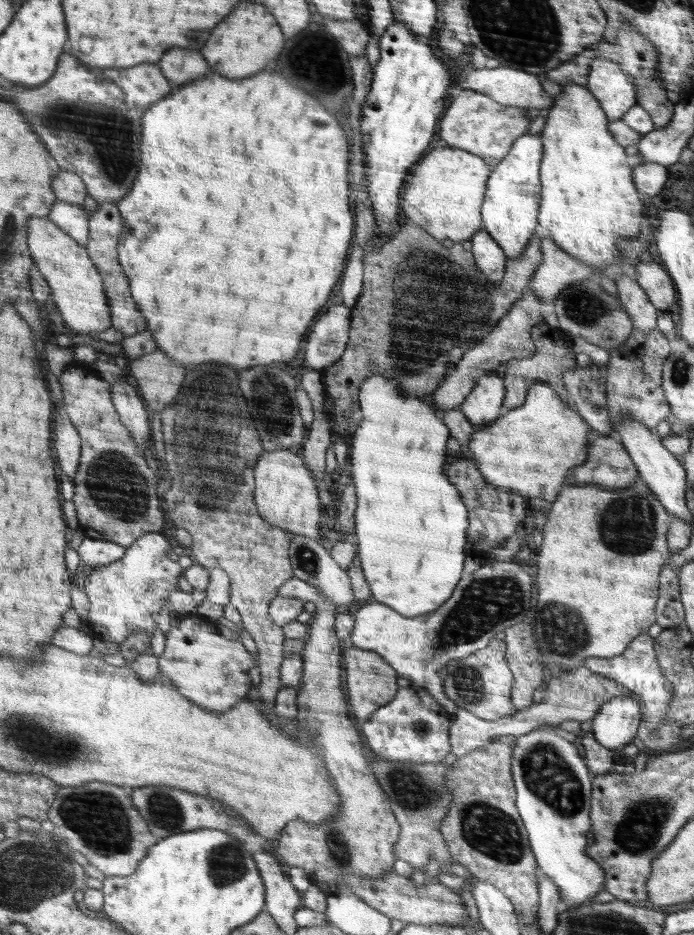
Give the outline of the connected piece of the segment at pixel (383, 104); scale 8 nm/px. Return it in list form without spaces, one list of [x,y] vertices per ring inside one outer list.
[[[394,22],[383,33],[383,36],[380,36],[379,40],[379,52],[381,53],[381,58],[378,59],[378,62],[373,66],[373,84],[370,84],[368,94],[366,95],[365,101],[361,104],[361,117],[359,118],[358,130],[361,136],[361,148],[363,148],[363,154],[365,154],[366,160],[366,192],[371,202],[371,211],[374,215],[374,220],[376,224],[377,233],[382,235],[390,236],[392,235],[392,226],[398,222],[398,200],[400,200],[400,190],[402,190],[402,184],[404,184],[404,176],[408,174],[410,166],[412,164],[417,164],[422,156],[422,152],[428,148],[430,140],[432,140],[432,134],[434,134],[434,128],[436,128],[436,122],[444,110],[444,98],[446,98],[446,92],[450,92],[448,88],[452,86],[454,82],[454,72],[440,60],[440,56],[424,42],[420,42],[420,37],[412,35],[412,31],[406,27],[403,22]]]

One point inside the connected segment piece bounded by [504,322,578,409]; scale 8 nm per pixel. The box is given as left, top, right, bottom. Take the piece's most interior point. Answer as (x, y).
(552, 358)

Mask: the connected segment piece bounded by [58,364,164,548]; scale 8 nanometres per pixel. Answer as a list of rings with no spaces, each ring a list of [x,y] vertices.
[[[87,364],[71,365],[60,378],[62,396],[64,396],[64,410],[72,424],[76,426],[82,438],[82,454],[80,466],[74,476],[76,494],[72,498],[78,514],[78,529],[89,539],[110,541],[128,548],[136,540],[148,532],[159,532],[164,524],[160,502],[156,496],[159,478],[146,466],[144,454],[140,452],[130,431],[123,425],[119,414],[114,412],[114,400],[111,398],[111,383],[102,380],[94,374],[92,366]]]

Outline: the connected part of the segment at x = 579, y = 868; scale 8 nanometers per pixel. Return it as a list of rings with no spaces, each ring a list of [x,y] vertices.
[[[542,726],[542,730],[534,730],[532,734],[524,734],[516,738],[516,747],[514,754],[512,754],[512,774],[516,774],[514,778],[515,782],[515,791],[518,793],[516,796],[516,806],[520,806],[520,815],[523,819],[523,825],[527,830],[527,837],[529,838],[529,843],[531,846],[532,852],[535,854],[535,859],[539,863],[538,873],[544,874],[548,878],[551,878],[555,885],[558,887],[558,890],[561,892],[561,904],[562,909],[571,909],[580,905],[592,904],[590,901],[595,894],[598,894],[603,890],[604,874],[603,867],[599,865],[598,862],[590,859],[588,857],[588,838],[586,838],[586,832],[590,830],[590,819],[591,819],[591,810],[590,810],[590,772],[586,768],[587,764],[584,764],[582,758],[578,758],[578,750],[568,742],[568,740],[562,740],[560,736],[556,736],[555,730],[556,726]]]

